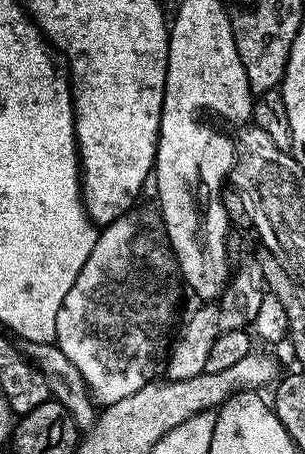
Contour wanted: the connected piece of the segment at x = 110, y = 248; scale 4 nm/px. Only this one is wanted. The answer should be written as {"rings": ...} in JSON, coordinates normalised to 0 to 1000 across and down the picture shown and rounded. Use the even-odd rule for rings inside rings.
{"rings":[[[452,465],[416,467],[321,511],[321,531],[315,542],[302,542],[302,559],[282,564],[275,595],[262,595],[249,621],[236,621],[236,639],[223,639],[197,692],[184,692],[190,767],[210,771],[249,815],[262,815],[321,894],[393,885],[393,877],[446,868],[446,859],[485,844],[492,808],[584,687],[580,634],[584,626],[590,634],[590,617],[521,469]]]}

